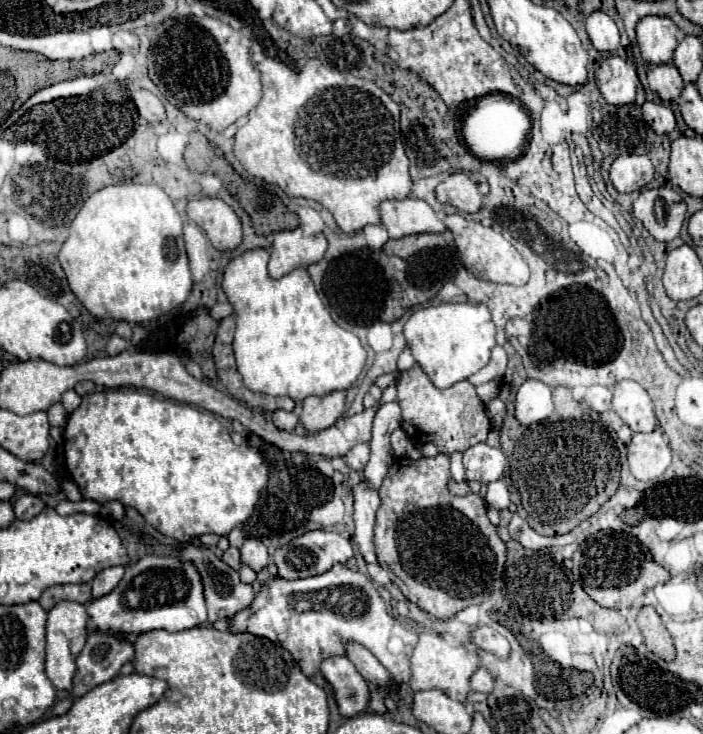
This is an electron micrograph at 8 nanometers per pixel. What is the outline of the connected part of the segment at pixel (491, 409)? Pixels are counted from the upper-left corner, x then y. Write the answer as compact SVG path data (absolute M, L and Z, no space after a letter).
M493 398L491 402L487 402L487 416L489 416L493 428L499 430L503 426L503 418L505 418L505 404L499 398Z

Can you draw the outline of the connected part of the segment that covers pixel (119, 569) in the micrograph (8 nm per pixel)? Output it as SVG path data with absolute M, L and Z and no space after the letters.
M111 566L111 568L101 570L91 580L91 594L93 594L93 598L101 598L101 596L109 594L119 584L123 574L125 574L125 566Z

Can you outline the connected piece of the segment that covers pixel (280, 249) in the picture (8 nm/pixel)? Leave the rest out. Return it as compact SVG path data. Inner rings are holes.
M301 228L289 232L273 234L269 276L279 278L289 274L293 268L307 268L323 258L327 250L327 240L323 234L303 236Z

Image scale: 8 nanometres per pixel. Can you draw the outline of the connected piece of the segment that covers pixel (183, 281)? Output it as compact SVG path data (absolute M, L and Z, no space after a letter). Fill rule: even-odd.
M115 184L115 186L105 186L103 190L99 190L93 196L89 196L89 200L83 204L79 214L71 222L69 238L65 240L65 244L63 244L61 252L59 252L59 262L61 262L63 270L65 270L69 288L79 298L79 302L89 310L89 314L95 316L95 318L111 318L111 320L123 320L123 322L129 322L129 324L147 326L155 318L171 312L173 308L179 308L187 300L187 296L191 292L193 282L191 282L191 270L189 270L189 260L187 260L187 254L185 254L181 226L183 226L181 216L177 214L171 198L159 186L153 186L153 184Z

